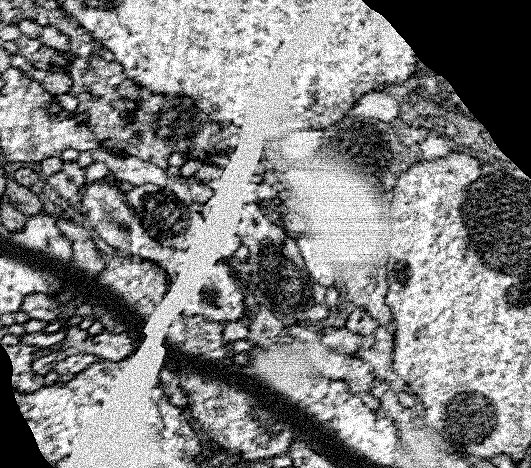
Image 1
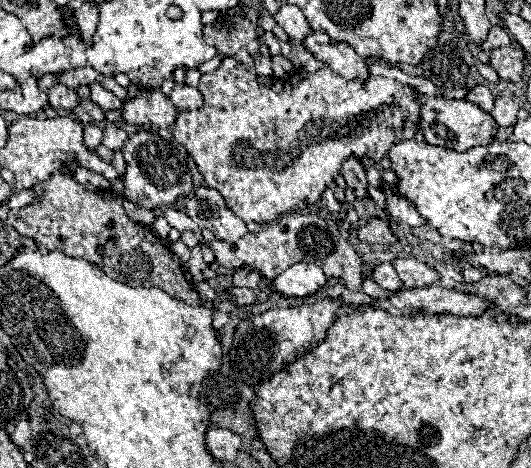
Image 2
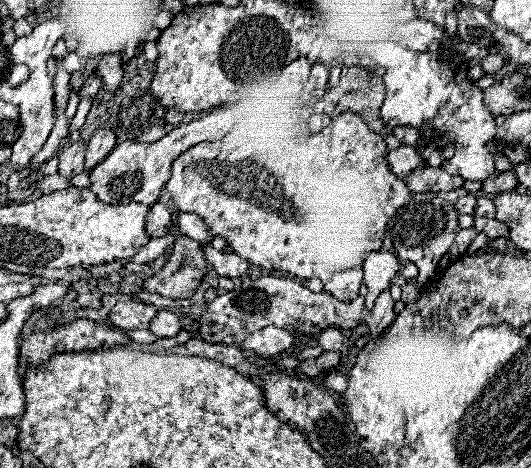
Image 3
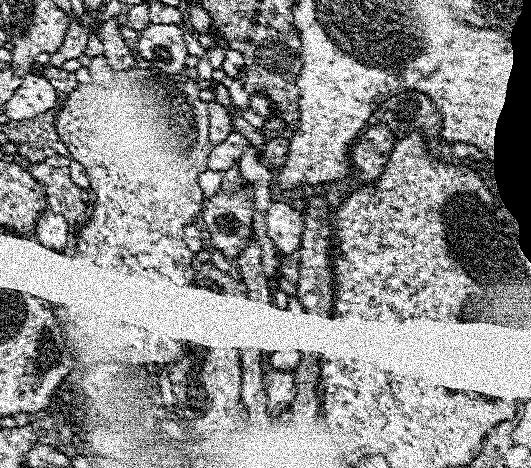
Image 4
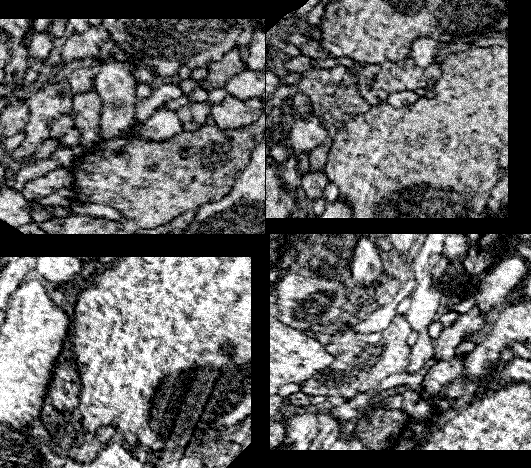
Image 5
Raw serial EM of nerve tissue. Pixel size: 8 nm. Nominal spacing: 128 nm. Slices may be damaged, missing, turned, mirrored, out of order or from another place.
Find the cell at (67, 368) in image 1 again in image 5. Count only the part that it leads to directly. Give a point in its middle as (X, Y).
(423, 51)

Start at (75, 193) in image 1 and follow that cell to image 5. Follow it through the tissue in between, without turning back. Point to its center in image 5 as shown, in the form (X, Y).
(82, 79)

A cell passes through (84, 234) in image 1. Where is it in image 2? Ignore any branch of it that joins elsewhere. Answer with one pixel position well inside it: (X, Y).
(153, 109)

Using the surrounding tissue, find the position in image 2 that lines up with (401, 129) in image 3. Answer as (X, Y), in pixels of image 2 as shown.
(178, 66)

